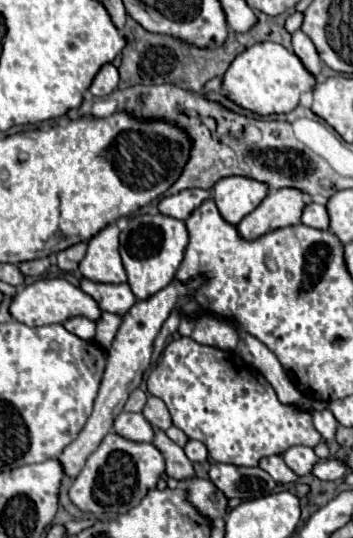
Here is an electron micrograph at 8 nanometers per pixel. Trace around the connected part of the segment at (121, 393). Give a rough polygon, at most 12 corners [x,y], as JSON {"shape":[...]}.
{"shape":[[194,285],[136,303],[108,351],[94,411],[58,457],[76,477],[150,367],[152,343]]}

